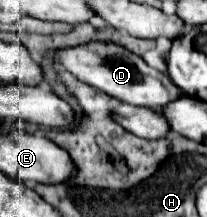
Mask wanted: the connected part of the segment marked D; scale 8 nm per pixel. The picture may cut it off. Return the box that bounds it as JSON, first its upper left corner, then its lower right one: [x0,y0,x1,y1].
[54,42,184,112]

